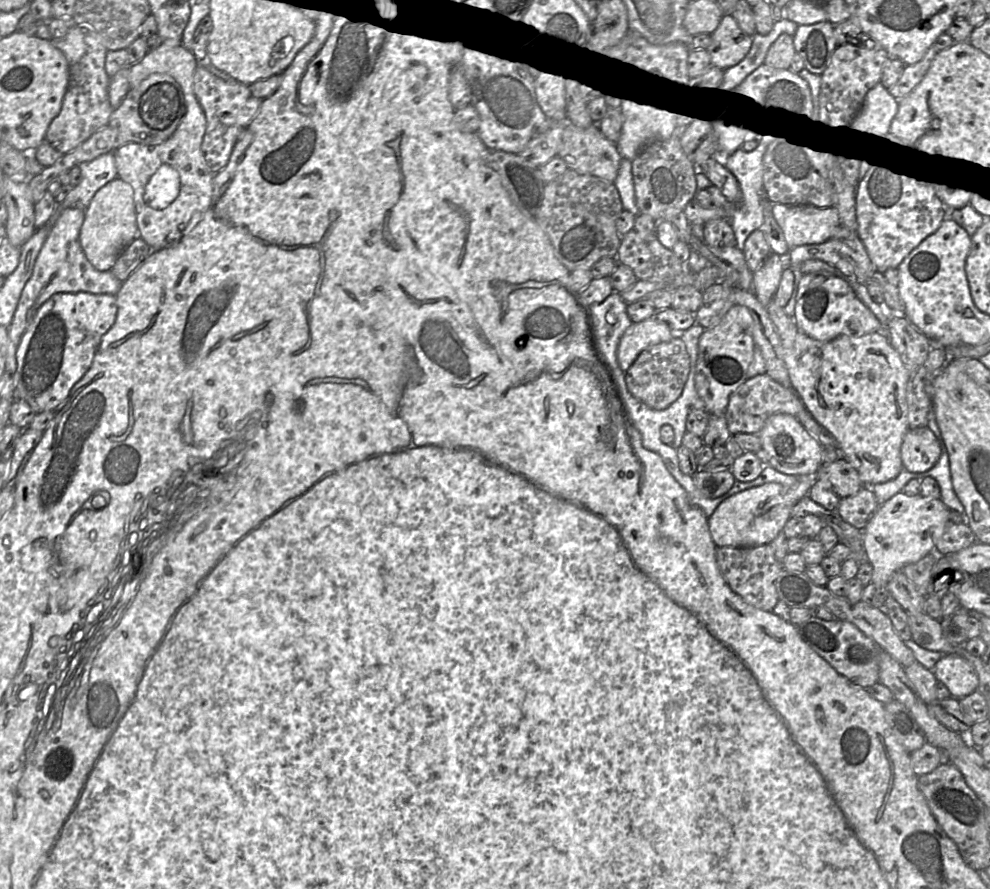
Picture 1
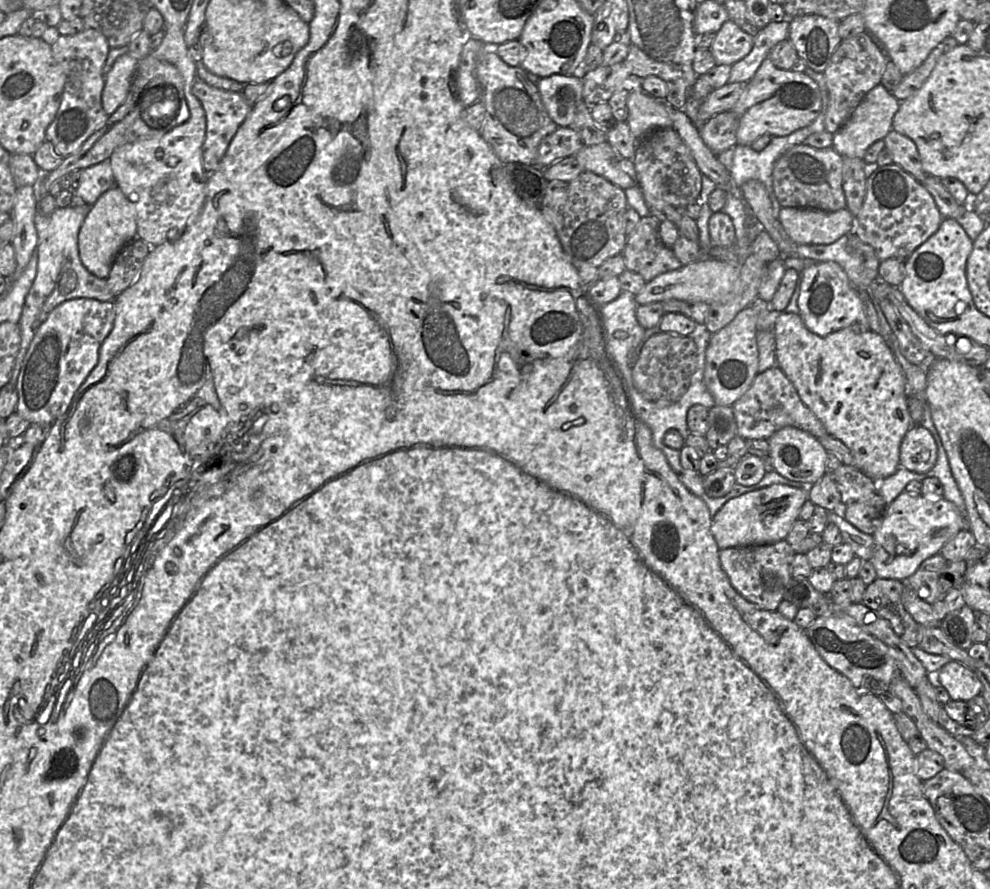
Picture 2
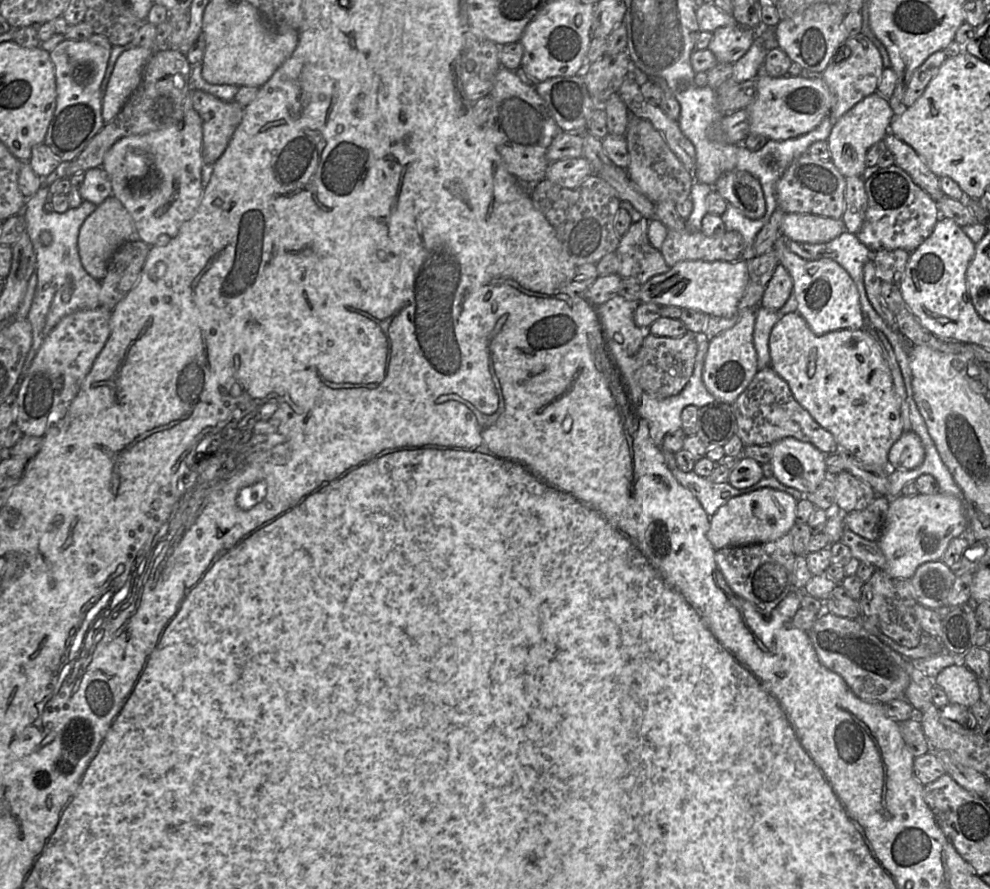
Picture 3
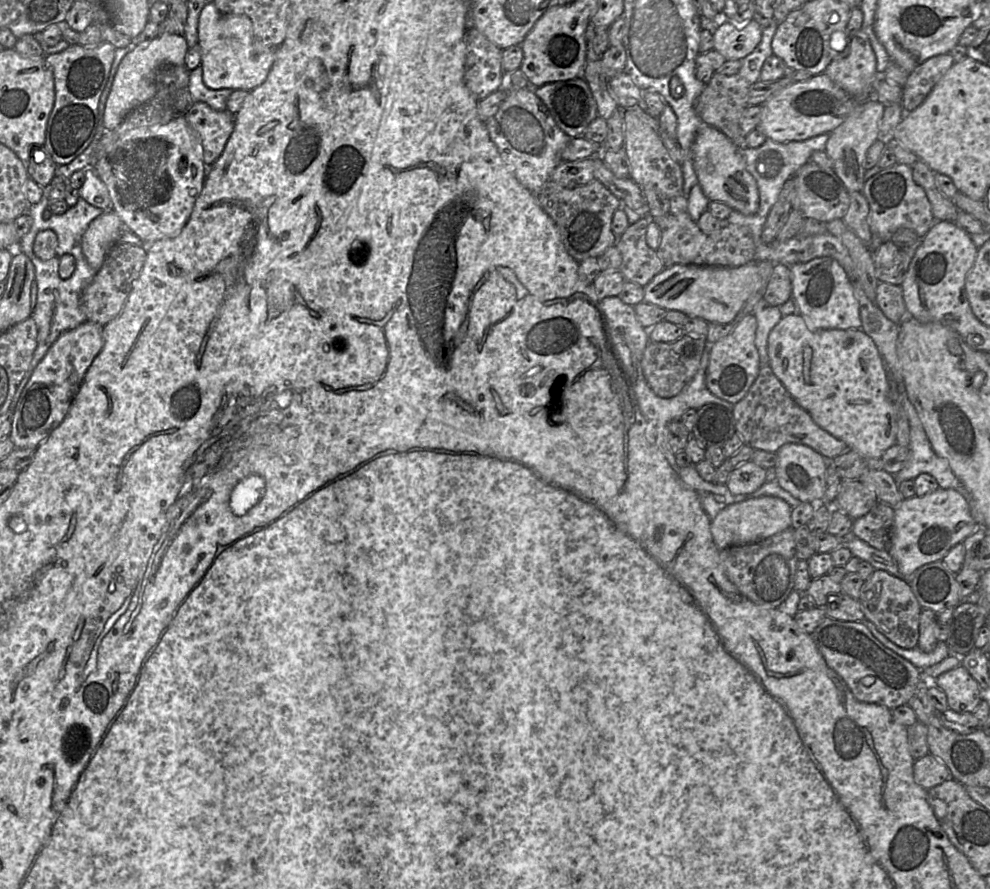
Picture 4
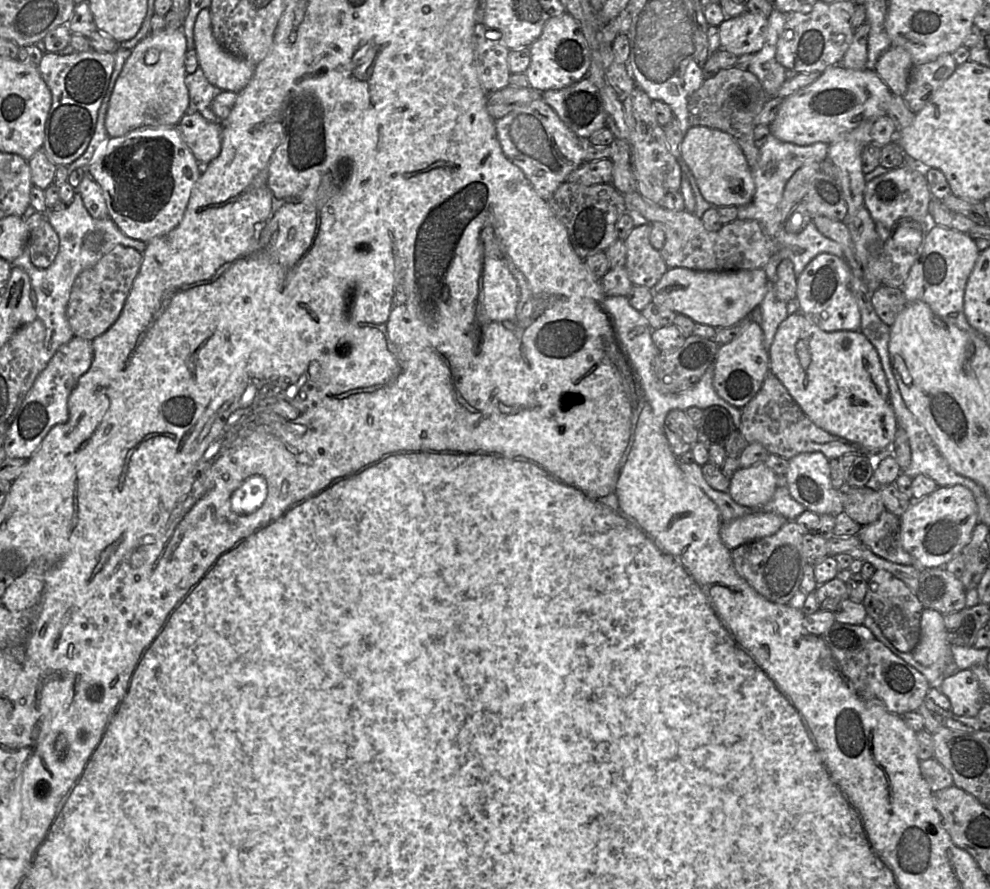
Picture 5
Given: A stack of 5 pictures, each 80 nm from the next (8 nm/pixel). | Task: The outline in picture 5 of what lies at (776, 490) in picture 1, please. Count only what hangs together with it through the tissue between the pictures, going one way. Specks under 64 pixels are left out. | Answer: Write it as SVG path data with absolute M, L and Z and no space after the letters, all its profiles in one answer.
M754 511L730 522L723 522L720 538L729 549L775 534L787 520L774 512Z

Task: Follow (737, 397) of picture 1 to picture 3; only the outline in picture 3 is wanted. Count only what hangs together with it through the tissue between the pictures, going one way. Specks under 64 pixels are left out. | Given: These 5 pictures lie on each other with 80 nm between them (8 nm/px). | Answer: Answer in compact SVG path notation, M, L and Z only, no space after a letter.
M771 367L756 373L732 407L736 419L736 435L744 446L773 445L783 438L793 437L812 444L825 455L839 450L833 435L820 426L796 401L788 384Z

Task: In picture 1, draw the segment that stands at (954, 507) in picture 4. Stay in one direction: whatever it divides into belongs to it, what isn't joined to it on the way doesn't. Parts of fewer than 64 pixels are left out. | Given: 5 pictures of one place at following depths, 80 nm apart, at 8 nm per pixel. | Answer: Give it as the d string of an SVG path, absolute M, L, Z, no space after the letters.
M903 491L881 504L862 530L866 561L873 567L871 582L884 586L896 571L934 552L949 523L949 513L950 509L940 499L909 495Z

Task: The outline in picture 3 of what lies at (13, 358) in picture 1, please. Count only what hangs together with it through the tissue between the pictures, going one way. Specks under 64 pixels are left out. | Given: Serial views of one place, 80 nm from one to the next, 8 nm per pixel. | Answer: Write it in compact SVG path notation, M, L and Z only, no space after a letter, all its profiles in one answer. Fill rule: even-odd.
M42 185L26 200L22 214L25 218L25 231L29 235L36 255L37 286L27 319L32 327L32 346L24 362L22 371L27 373L39 348L47 335L60 320L78 310L99 307L100 281L90 276L82 266L78 254L80 228L97 205L83 200L77 208L69 208L64 213L46 212L44 205L51 198L49 187ZM42 231L49 231L52 242L44 246L40 242Z

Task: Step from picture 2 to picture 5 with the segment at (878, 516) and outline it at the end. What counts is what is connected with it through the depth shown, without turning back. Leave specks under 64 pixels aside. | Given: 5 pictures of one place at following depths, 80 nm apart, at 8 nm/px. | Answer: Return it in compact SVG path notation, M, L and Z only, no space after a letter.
M884 510L876 521L862 526L857 536L862 545L879 557L907 566L914 563L901 543L900 517L888 510Z

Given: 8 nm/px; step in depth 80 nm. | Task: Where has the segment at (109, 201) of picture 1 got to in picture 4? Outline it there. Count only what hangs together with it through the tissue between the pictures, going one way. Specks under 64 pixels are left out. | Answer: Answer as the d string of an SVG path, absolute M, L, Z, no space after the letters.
M106 211L88 225L82 237L82 251L89 264L98 271L109 250L120 242L119 238L125 227L119 216L113 211Z

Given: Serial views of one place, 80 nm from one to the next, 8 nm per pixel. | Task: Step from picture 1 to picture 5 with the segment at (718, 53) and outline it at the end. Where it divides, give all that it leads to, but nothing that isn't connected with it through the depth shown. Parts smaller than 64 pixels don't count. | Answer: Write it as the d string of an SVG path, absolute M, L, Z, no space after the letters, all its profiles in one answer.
M749 11L726 18L719 26L721 48L740 57L759 52L766 40L768 18Z

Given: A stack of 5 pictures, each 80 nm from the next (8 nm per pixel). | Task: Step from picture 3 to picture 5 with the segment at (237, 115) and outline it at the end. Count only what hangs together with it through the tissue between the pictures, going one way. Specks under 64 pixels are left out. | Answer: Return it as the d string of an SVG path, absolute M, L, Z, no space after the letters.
M185 113L177 128L200 165L208 165L221 150L222 125L205 119L200 113Z

